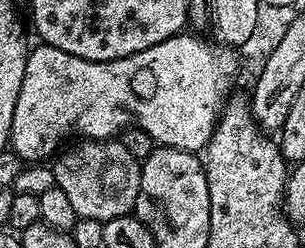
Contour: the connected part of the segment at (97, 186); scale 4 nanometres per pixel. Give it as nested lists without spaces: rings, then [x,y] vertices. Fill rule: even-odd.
[[[117,139],[82,140],[67,151],[62,150],[52,164],[55,185],[65,193],[72,202],[76,218],[107,222],[114,217],[130,214],[135,207],[136,198],[140,194],[140,162],[132,157],[123,143]]]

